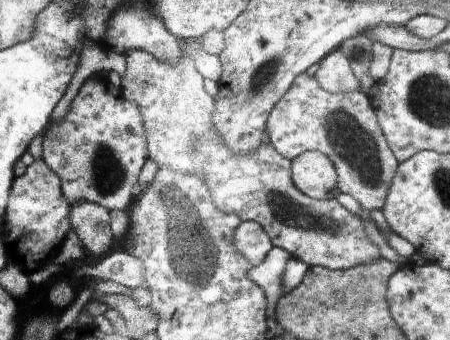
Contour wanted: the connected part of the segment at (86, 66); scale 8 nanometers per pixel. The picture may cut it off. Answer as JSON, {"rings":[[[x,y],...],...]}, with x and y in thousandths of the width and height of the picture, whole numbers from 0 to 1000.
{"rings":[[[193,126],[178,162],[169,212],[162,218],[158,244],[142,268],[140,285],[127,300],[116,326],[113,365],[129,359],[147,341],[162,288],[171,279],[178,256],[204,224],[244,209],[276,218],[280,194],[278,165],[227,135],[227,126]]]}

